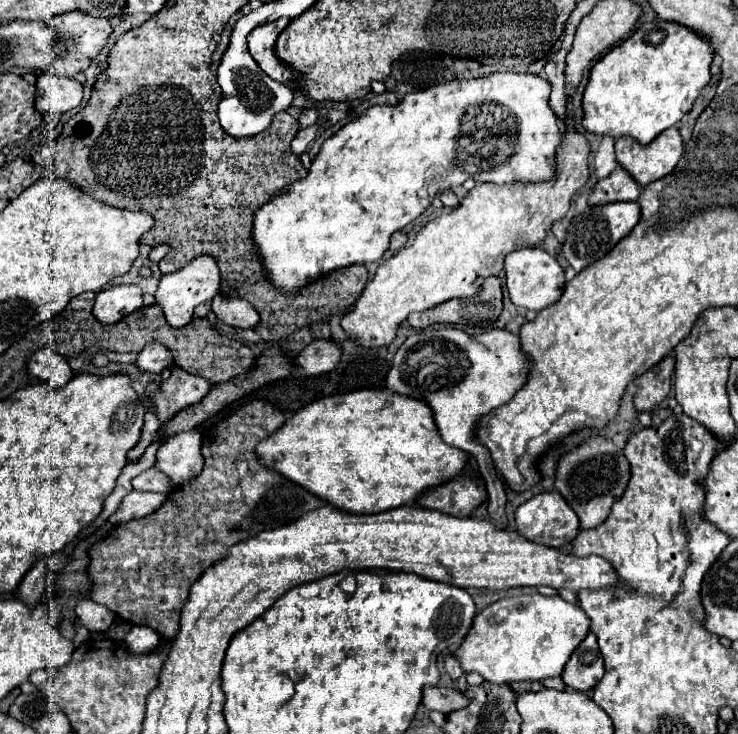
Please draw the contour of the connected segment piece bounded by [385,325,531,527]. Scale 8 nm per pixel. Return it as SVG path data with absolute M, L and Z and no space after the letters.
M445 325L429 327L407 337L397 349L391 371L385 379L389 391L419 401L425 399L425 403L433 411L433 421L441 439L451 447L471 453L477 459L479 469L487 481L487 513L499 527L507 525L507 497L503 483L495 483L497 473L491 465L489 451L485 451L485 447L475 439L475 431L481 415L493 411L495 407L501 407L515 395L515 391L519 391L519 387L525 383L529 365L529 359L521 353L519 337L505 329L493 329L473 337L463 333L461 329Z

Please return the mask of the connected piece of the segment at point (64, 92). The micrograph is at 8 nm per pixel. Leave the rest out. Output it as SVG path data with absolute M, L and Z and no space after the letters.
M49 71L41 73L37 77L37 95L35 95L35 107L41 113L53 113L61 115L73 107L77 107L83 99L83 85L75 79L57 77Z

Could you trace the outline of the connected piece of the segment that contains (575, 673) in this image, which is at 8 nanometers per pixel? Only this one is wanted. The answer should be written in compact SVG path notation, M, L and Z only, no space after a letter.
M589 633L585 641L573 651L561 675L563 683L575 691L589 691L603 677L603 657L597 645L597 637Z

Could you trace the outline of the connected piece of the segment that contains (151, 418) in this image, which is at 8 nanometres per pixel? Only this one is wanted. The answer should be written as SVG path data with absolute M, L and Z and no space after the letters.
M147 411L147 413L145 413L145 423L143 423L143 429L141 429L141 439L139 439L137 445L127 453L129 461L137 461L139 455L145 451L145 447L149 447L149 445L155 441L155 437L157 437L157 433L159 433L159 427L161 427L161 423L159 423L157 415L153 415L153 411Z

